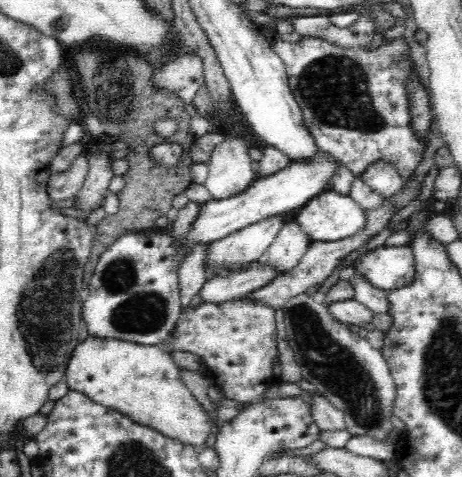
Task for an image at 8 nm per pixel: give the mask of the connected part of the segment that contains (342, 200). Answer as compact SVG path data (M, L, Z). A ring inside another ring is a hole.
M336 191L322 192L311 198L298 212L296 223L312 241L334 242L359 233L366 224L366 211L348 195Z

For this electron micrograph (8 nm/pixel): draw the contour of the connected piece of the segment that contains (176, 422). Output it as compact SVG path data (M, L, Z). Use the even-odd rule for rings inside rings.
M93 336L81 341L71 354L65 372L69 390L82 392L90 401L152 427L174 441L197 449L205 446L211 433L210 418L182 382L174 359L160 345L143 346Z

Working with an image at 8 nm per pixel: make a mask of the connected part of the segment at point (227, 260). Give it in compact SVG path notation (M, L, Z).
M276 214L211 242L207 250L208 272L232 271L239 265L246 265L246 262L261 261L267 246L276 238L284 223L282 215Z

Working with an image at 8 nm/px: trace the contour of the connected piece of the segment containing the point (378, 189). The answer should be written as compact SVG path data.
M382 160L370 162L370 165L366 166L364 172L358 177L370 190L385 199L396 194L396 192L400 192L404 186L404 179L397 172L395 166Z

